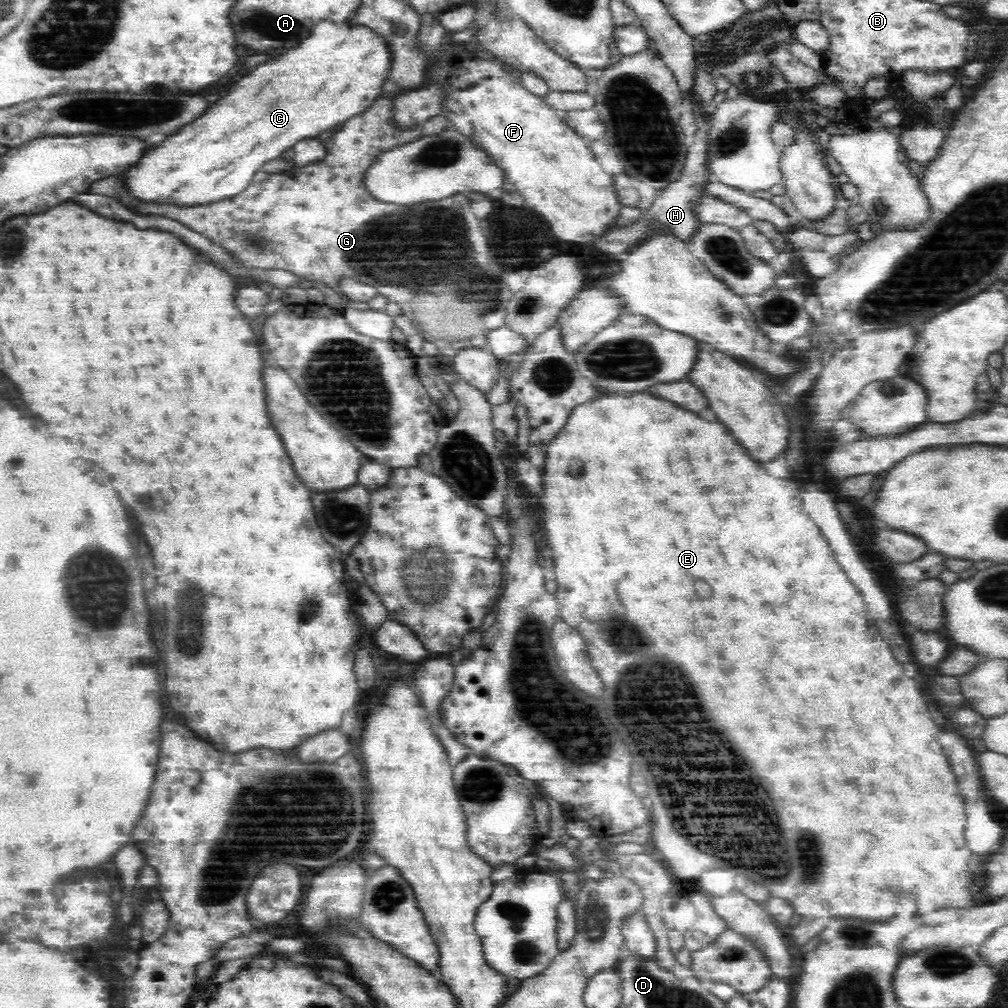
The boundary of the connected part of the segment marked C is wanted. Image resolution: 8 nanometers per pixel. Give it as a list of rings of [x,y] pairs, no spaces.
[[[322,20],[318,24],[314,25],[314,30],[310,30],[308,38],[303,40],[298,46],[291,48],[282,54],[282,56],[274,56],[269,60],[266,60],[264,64],[258,65],[256,70],[250,72],[250,76],[242,77],[239,81],[233,83],[234,86],[230,88],[228,96],[218,100],[216,104],[208,106],[197,119],[194,119],[190,124],[183,126],[180,130],[177,130],[169,139],[161,145],[152,147],[141,160],[141,163],[134,167],[134,170],[128,172],[130,176],[130,190],[134,196],[138,198],[144,198],[144,200],[160,200],[160,202],[174,203],[176,205],[198,205],[203,203],[210,203],[213,201],[222,200],[222,198],[228,198],[228,196],[234,196],[238,194],[240,190],[248,186],[252,176],[256,172],[260,171],[262,166],[269,160],[280,157],[280,154],[288,148],[292,148],[298,141],[304,139],[316,138],[319,133],[322,133],[329,128],[337,129],[343,122],[350,121],[352,117],[364,114],[371,106],[374,101],[378,100],[380,96],[384,96],[383,88],[386,82],[389,80],[389,74],[394,64],[393,50],[391,49],[391,42],[387,39],[386,35],[380,34],[367,25],[360,24],[354,25],[348,21],[340,20]]]

